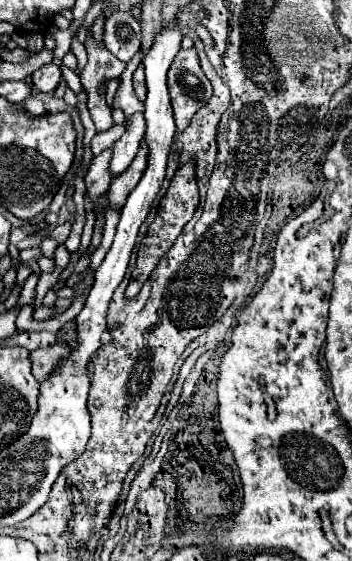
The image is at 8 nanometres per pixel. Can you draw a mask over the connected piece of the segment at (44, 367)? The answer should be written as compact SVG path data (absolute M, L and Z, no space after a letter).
M57 340L49 348L33 350L29 360L33 364L33 376L37 378L37 382L43 382L49 376L49 372L61 362L61 358L67 354L69 354L69 346L63 340Z

